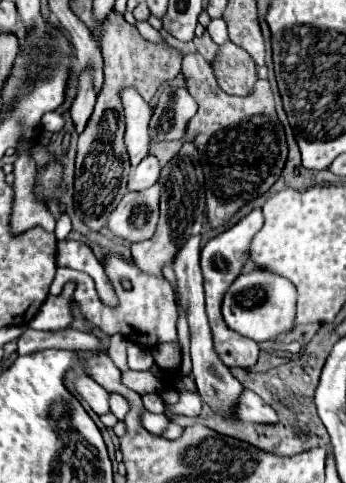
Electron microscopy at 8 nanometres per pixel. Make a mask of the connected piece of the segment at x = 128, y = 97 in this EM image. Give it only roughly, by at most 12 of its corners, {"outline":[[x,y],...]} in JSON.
{"outline":[[134,88],[120,100],[130,164],[148,156],[152,112]]}

